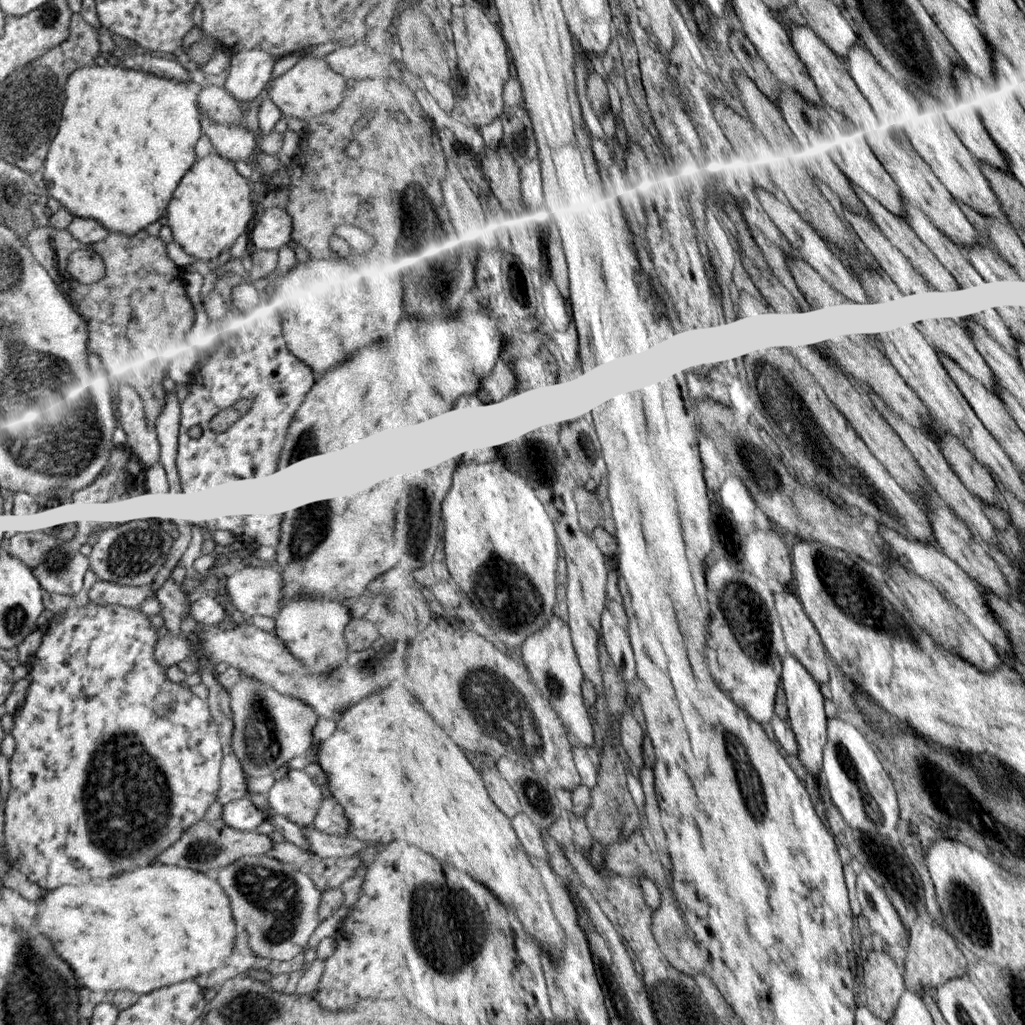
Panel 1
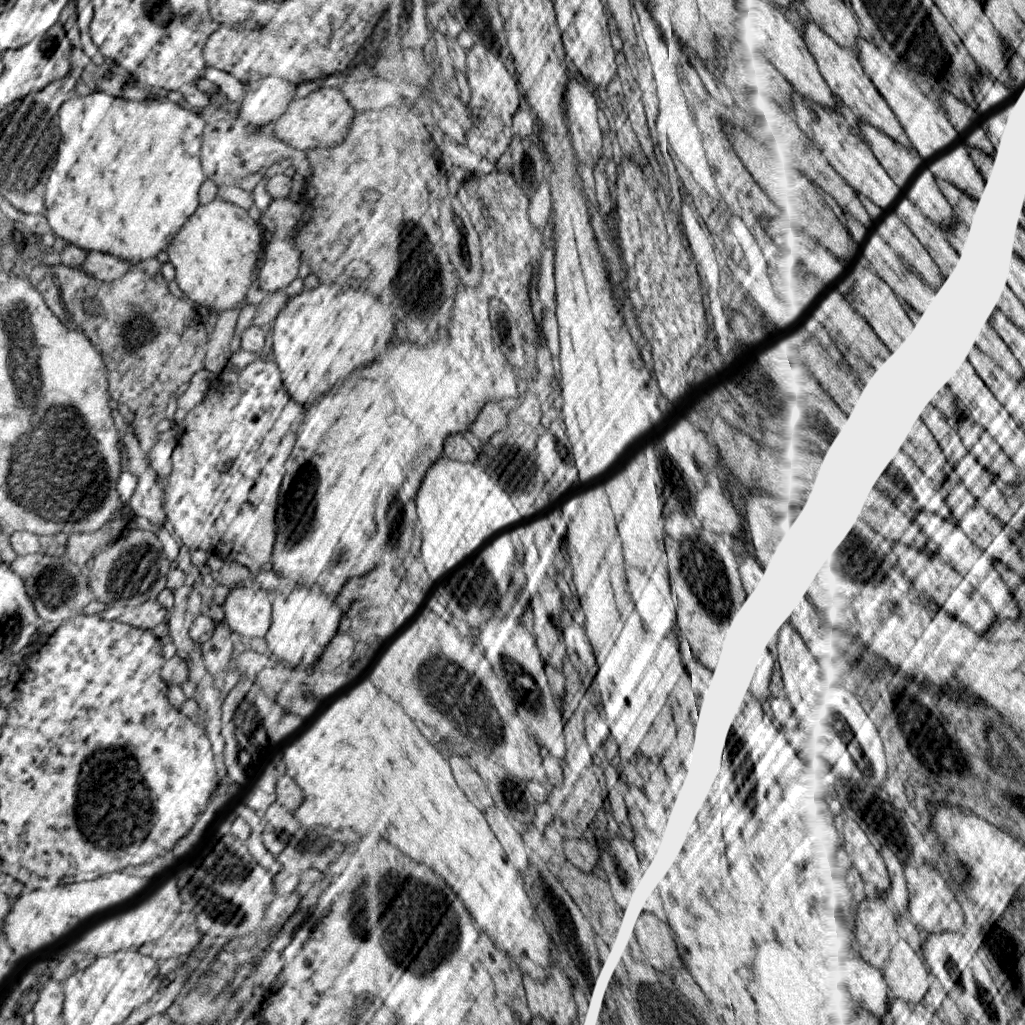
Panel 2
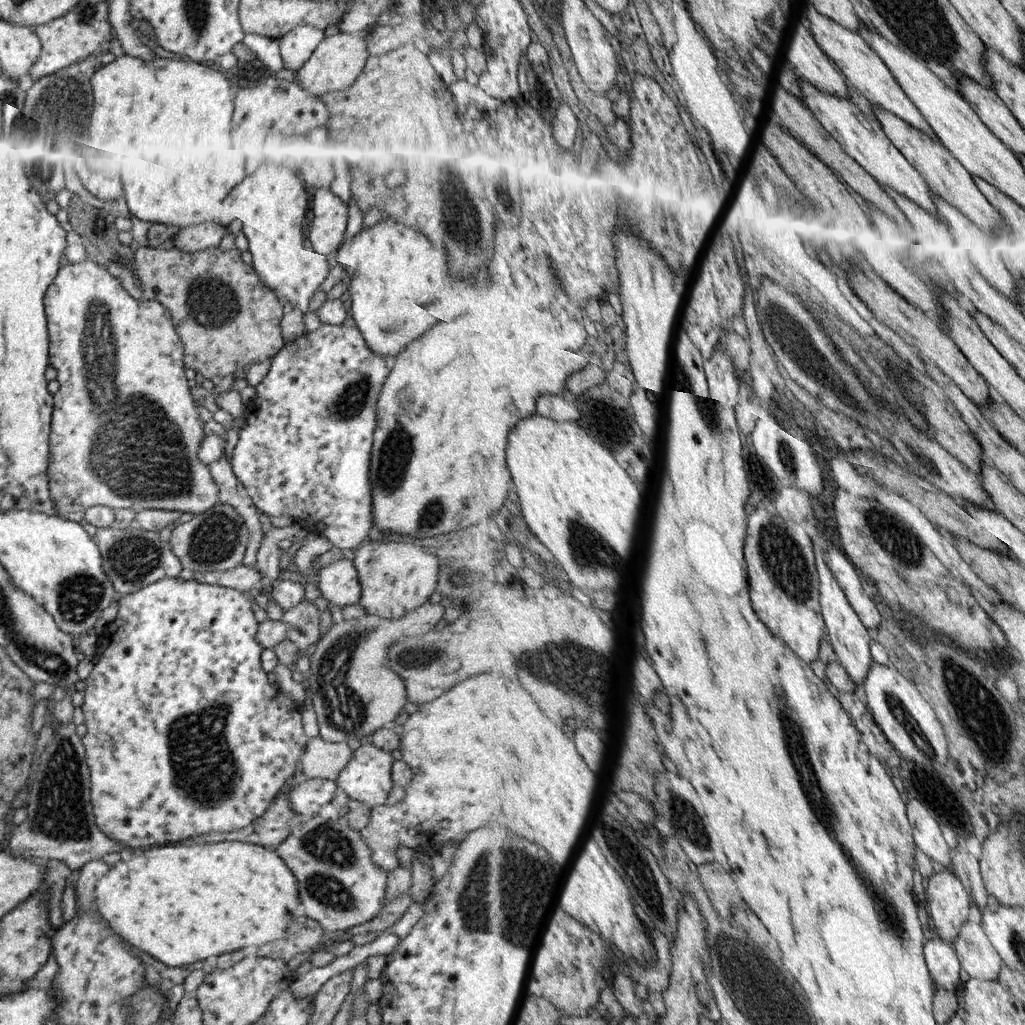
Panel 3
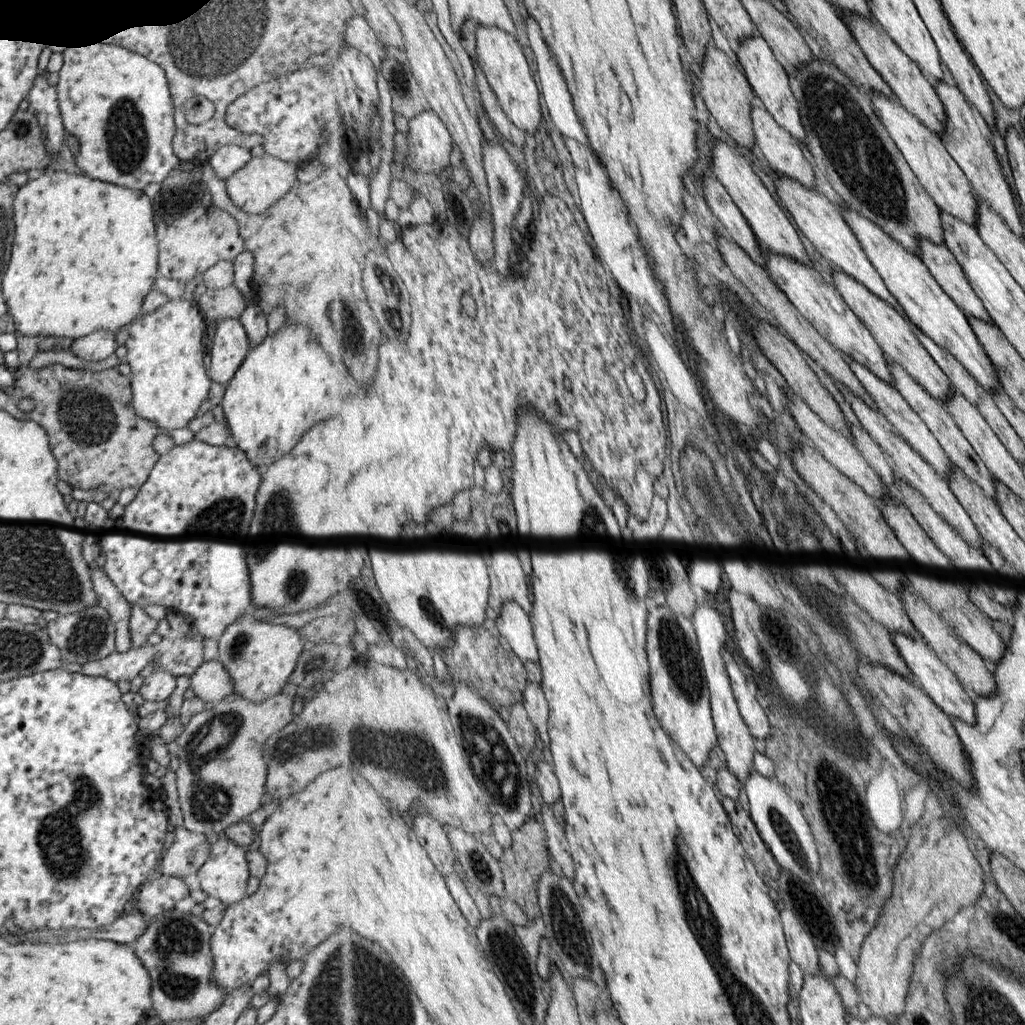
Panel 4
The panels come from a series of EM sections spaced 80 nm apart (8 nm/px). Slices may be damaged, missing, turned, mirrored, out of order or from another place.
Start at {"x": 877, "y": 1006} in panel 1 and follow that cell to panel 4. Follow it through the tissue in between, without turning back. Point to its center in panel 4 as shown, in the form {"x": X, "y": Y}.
{"x": 823, "y": 1016}

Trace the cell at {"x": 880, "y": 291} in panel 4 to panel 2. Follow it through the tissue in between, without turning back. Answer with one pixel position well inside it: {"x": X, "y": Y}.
{"x": 842, "y": 69}

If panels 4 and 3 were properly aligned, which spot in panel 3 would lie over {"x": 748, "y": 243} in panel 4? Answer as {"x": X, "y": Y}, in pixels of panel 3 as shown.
{"x": 797, "y": 91}

